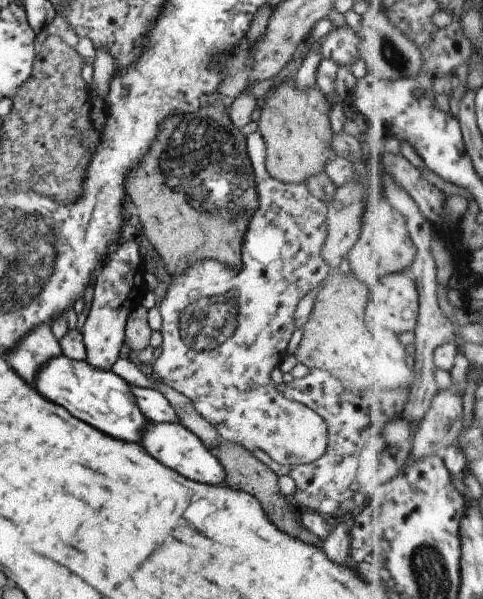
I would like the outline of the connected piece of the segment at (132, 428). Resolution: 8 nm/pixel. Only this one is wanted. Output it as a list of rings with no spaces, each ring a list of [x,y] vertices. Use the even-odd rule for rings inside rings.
[[[60,354],[40,368],[34,388],[50,402],[64,406],[74,418],[126,443],[140,443],[145,430],[145,417],[140,413],[131,386],[111,371],[89,366],[85,361],[70,361]]]

